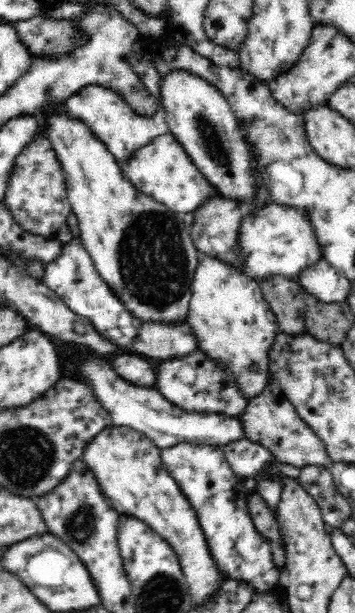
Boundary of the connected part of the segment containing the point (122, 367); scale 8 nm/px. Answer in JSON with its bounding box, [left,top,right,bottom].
[111,353,156,388]

